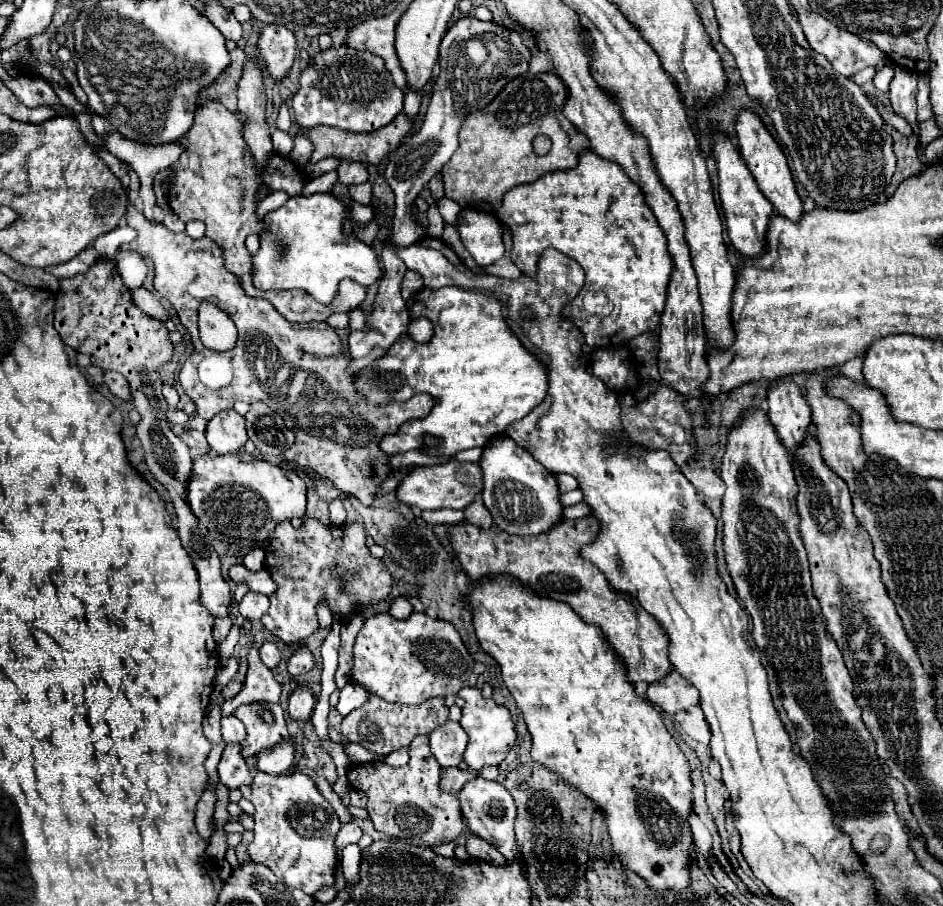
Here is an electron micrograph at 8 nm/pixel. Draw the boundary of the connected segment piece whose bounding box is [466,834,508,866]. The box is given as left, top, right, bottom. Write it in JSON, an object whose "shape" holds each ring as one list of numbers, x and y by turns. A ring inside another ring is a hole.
{"shape":[[468,836,468,844,466,844,466,850,472,858,480,858,480,860,486,860,486,862,492,862,492,864,500,864,500,866,506,866,504,862,508,862,492,844,488,844,486,840,478,838,478,836]]}

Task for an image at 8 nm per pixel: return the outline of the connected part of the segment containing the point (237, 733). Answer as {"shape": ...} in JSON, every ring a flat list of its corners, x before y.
{"shape":[[236,716,222,718,222,738,224,742,240,742,244,740,244,724]]}

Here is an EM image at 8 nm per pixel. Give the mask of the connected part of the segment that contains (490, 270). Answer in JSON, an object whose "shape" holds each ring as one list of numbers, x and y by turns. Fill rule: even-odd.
{"shape":[[502,224,502,233,504,245,506,246,506,254,498,262,482,268,482,271,485,274,496,275,502,278,518,279,521,277,522,272,512,262,512,235,510,234,510,229,505,224]]}

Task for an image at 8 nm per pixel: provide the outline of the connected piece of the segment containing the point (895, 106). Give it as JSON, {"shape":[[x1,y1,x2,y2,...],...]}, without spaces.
{"shape":[[896,66,896,74,894,80,890,82,890,106,896,114,904,116,914,132,916,132,916,72,908,70,908,68,900,68]]}

